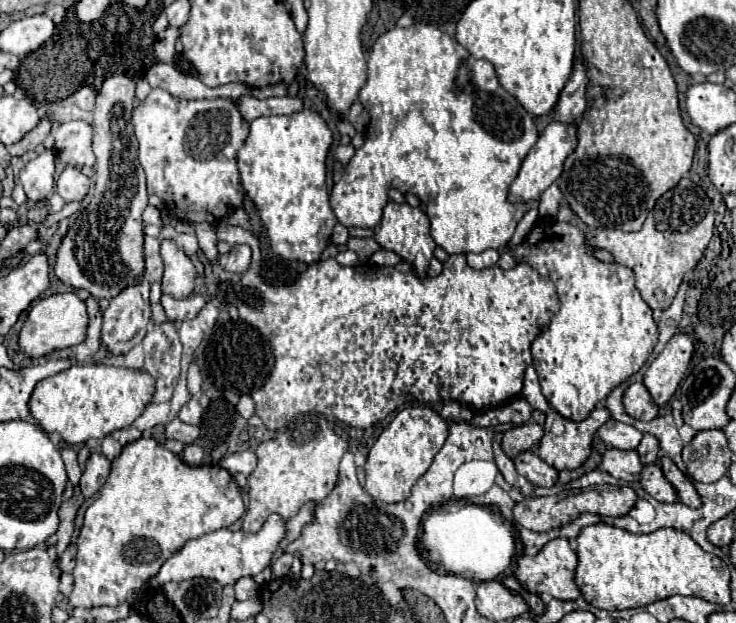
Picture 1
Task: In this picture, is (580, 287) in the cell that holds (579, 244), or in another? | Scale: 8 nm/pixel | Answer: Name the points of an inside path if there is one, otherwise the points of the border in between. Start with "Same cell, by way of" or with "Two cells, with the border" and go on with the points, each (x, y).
Same cell, by way of (579, 266)

